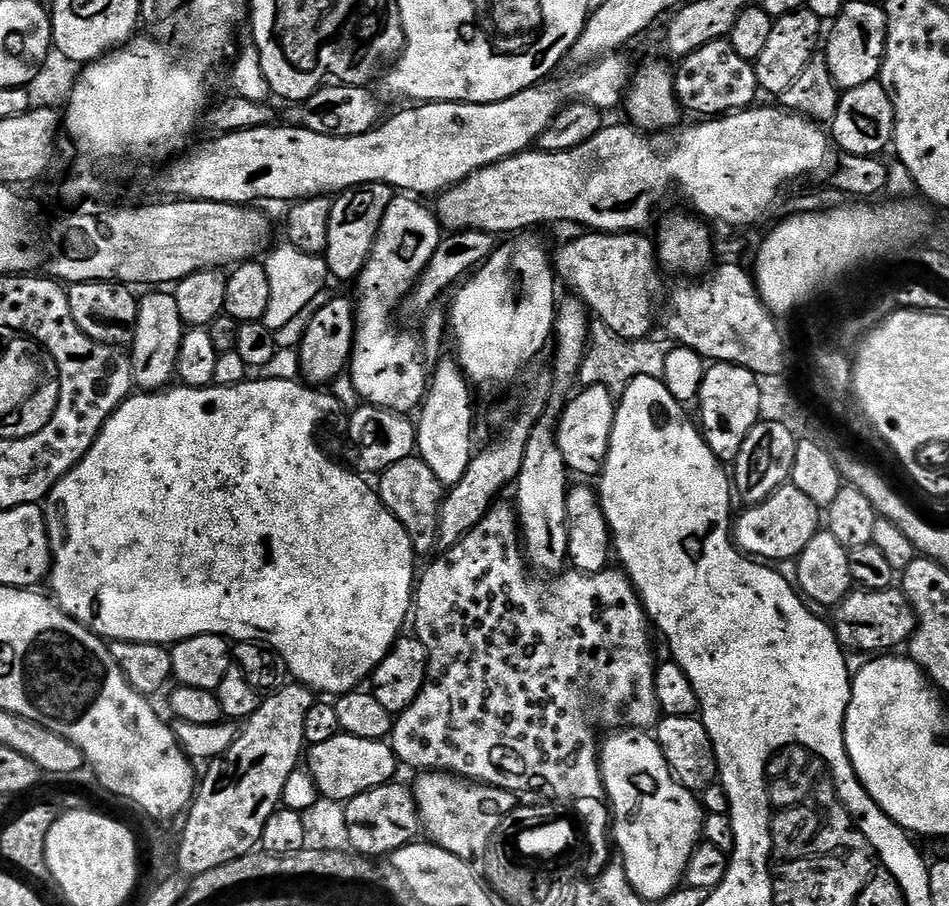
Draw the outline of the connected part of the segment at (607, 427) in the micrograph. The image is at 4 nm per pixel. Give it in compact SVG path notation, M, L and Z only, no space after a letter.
M589 384L580 390L580 393L577 391L565 403L564 410L560 413L556 441L562 450L562 458L569 473L576 475L577 472L580 476L596 478L604 469L610 450L610 434L616 417L617 401L614 399L613 389L606 388L602 384Z

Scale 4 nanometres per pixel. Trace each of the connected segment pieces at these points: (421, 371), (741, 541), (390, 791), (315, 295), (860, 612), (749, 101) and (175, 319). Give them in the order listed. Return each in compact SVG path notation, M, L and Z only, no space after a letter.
M400 194L386 208L385 216L381 220L380 229L377 232L376 240L373 243L372 252L369 255L364 268L361 270L360 275L355 278L354 286L356 286L356 337L352 343L352 358L350 361L350 377L354 384L354 390L357 392L359 399L366 404L372 404L376 408L385 408L391 412L399 412L401 414L412 414L419 409L420 405L424 403L424 393L428 390L430 383L430 372L425 367L424 356L421 352L421 341L411 336L408 332L403 332L398 325L395 324L396 312L398 316L398 309L403 305L405 296L411 292L412 287L416 284L416 280L426 270L426 266L430 262L430 258L434 258L434 250L438 250L442 239L442 225L438 219L437 213L431 207L428 208L427 203L421 202L419 199L413 198L408 194Z
M791 482L784 485L770 498L761 504L754 504L743 509L745 512L735 517L734 543L745 556L760 562L776 562L772 560L795 561L810 546L810 538L814 538L822 528L822 510L802 490L798 490Z
M400 782L391 784L383 784L374 790L366 790L362 794L358 794L352 800L347 801L343 805L346 820L346 834L348 835L347 847L351 849L355 855L366 856L369 858L391 857L392 853L399 848L406 847L413 843L421 835L420 817L417 816L414 807L414 801L410 795L409 789L400 785Z
M287 242L281 244L281 248L273 247L262 260L266 278L270 278L270 306L266 306L262 322L274 333L279 333L280 328L294 323L300 315L303 317L321 299L320 291L323 290L324 283L330 280L324 256L306 254Z
M899 587L886 590L853 590L835 609L834 631L849 653L888 654L907 645L916 631L916 612Z
M731 39L706 42L698 50L679 61L680 69L674 72L676 99L685 113L693 112L696 118L715 118L734 112L742 112L757 103L760 83L753 61L741 58L734 50Z
M148 290L138 300L138 318L132 334L130 359L132 379L137 389L154 392L173 383L178 362L178 346L182 342L186 325L182 314L178 314L178 302L168 290Z

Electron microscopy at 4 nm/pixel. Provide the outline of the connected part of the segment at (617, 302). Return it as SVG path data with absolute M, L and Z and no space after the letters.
M592 232L591 234L580 234L584 236L580 236L577 240L572 240L569 244L564 244L560 249L557 250L556 256L554 252L554 271L559 277L561 281L564 280L569 284L571 291L575 293L575 295L579 296L581 300L584 301L585 308L588 309L589 313L593 317L596 316L601 320L603 327L607 329L609 332L613 332L616 336L621 336L623 340L642 340L653 335L652 327L656 324L656 299L660 296L660 272L661 269L657 264L657 256L658 253L654 247L653 241L651 239L648 240L644 237L644 234L637 234L634 232L614 232L614 233L606 233L606 232Z

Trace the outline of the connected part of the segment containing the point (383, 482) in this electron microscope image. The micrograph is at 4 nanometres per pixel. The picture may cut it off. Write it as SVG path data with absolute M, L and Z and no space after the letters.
M416 454L391 464L385 472L379 473L378 480L380 501L388 507L390 514L394 514L394 518L398 518L398 522L402 522L406 534L410 534L410 542L417 557L431 557L438 548L440 507L446 495L446 486L438 482L434 470L430 470L430 466L426 466L426 462Z

